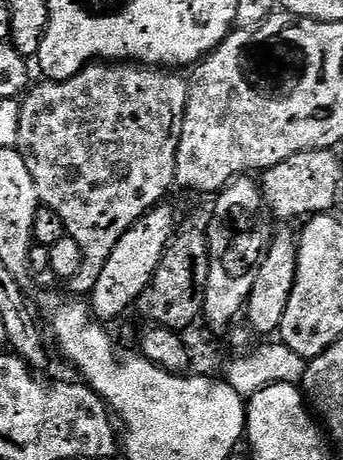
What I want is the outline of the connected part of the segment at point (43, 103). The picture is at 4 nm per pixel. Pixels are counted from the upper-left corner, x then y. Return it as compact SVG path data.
M91 64L85 66L76 76L72 76L63 82L43 81L41 83L43 86L35 85L21 99L17 149L32 172L38 201L50 206L52 212L56 212L56 216L60 216L60 220L64 220L64 228L68 237L76 240L76 244L80 244L82 264L80 272L74 278L69 279L68 286L70 286L71 292L69 291L69 293L71 295L89 296L93 294L96 280L100 280L100 272L104 272L104 264L108 264L108 256L112 256L112 248L116 248L120 236L124 236L124 232L128 232L128 228L132 228L132 224L140 221L146 211L159 205L165 199L162 197L169 192L170 186L175 185L176 158L180 148L184 120L186 119L186 105L190 99L190 82L187 79L182 79L178 74L181 73L170 68L155 68L141 64Z

